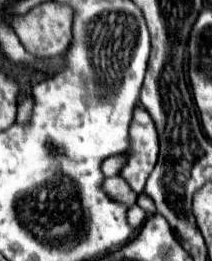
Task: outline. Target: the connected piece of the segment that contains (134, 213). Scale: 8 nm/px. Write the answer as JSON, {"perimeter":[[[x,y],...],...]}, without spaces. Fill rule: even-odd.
{"perimeter":[[[133,205],[131,209],[129,209],[129,223],[135,227],[135,229],[139,229],[141,225],[143,225],[143,221],[147,219],[147,211],[143,211],[139,205]]]}

